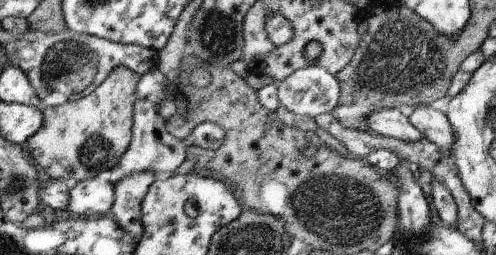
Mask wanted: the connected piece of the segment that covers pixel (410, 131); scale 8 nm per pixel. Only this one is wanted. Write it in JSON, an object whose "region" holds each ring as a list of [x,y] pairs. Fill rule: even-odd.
{"region":[[[380,108],[369,113],[365,119],[367,127],[375,134],[394,136],[404,141],[418,141],[424,138],[408,119],[404,109]]]}

